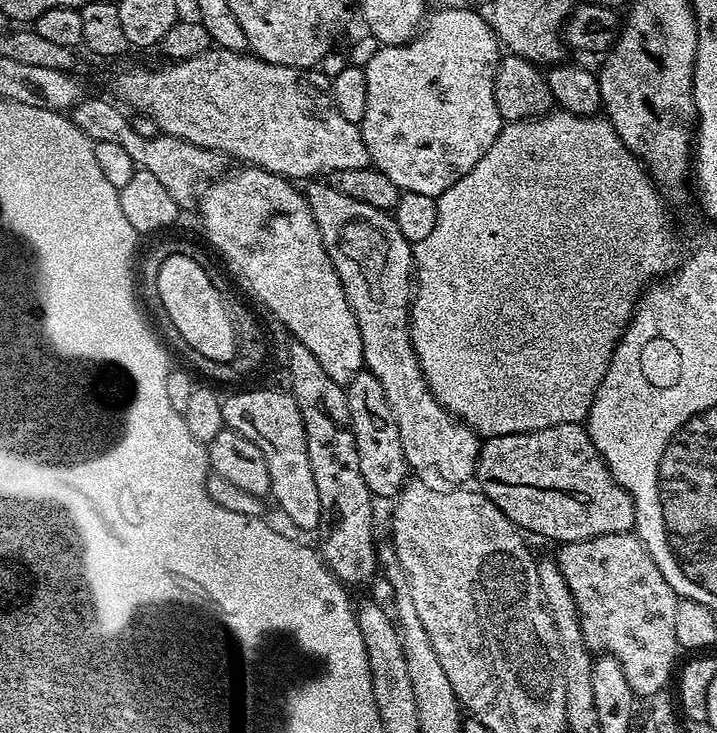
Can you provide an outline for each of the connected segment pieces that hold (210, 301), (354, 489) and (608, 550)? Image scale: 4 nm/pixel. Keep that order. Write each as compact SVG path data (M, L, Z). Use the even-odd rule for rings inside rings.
M176 256L176 260L168 260L164 264L164 272L160 272L160 296L164 296L164 308L168 308L168 316L176 320L176 328L210 358L213 365L224 366L224 356L234 358L234 333L230 321L223 308L222 298L214 288L207 271L192 260L184 260L184 256Z
M291 343L288 350L288 390L302 414L310 462L320 506L317 553L335 578L347 587L366 583L376 574L376 541L372 534L374 497L359 469L358 452L348 422L345 389L330 378L306 346Z
M632 532L602 534L588 541L561 544L558 551L560 553L555 553L554 559L562 570L562 578L566 578L566 586L570 586L570 594L574 594L576 609L580 611L582 638L589 652L609 652L613 656L611 659L622 666L622 679L630 682L630 690L637 697L651 698L665 691L669 687L668 679L671 676L673 679L677 667L674 610L678 597L670 582L662 578L662 570L654 566L654 558L650 558L639 536Z

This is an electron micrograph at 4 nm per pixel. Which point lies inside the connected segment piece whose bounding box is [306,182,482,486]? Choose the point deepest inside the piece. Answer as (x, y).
(374, 263)

